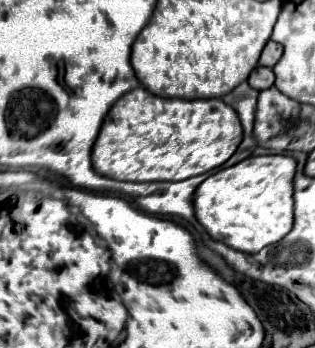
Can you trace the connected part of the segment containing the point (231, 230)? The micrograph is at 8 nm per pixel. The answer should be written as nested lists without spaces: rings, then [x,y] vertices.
[[[266,155],[266,157],[248,157],[232,167],[220,169],[218,173],[210,175],[194,195],[194,211],[196,219],[202,227],[218,241],[226,243],[244,253],[258,253],[262,247],[278,243],[294,223],[292,215],[292,193],[294,193],[294,175],[296,175],[296,159],[288,155]]]

